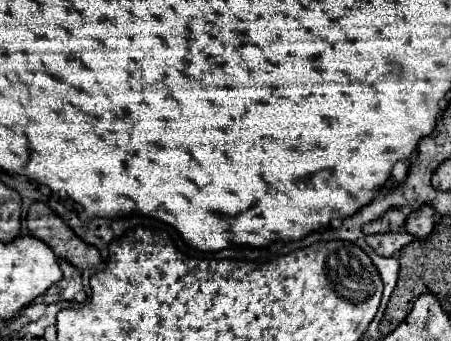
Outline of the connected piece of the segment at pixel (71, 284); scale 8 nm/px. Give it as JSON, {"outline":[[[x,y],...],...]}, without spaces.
{"outline":[[[60,260],[60,268],[64,272],[62,280],[58,284],[54,284],[42,298],[52,300],[52,302],[60,302],[60,300],[84,302],[86,300],[86,292],[84,292],[84,286],[82,286],[80,272],[72,264],[68,264],[66,260]]]}

